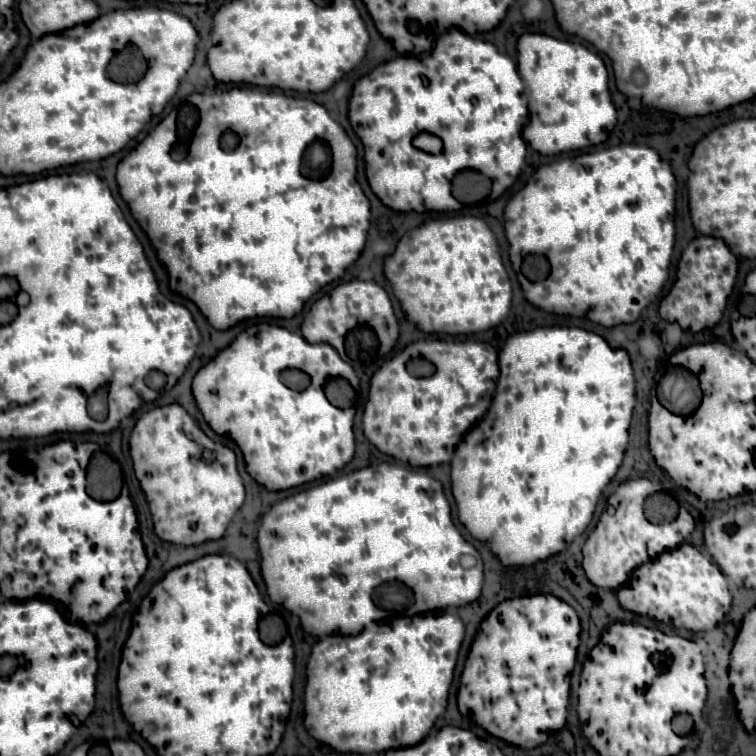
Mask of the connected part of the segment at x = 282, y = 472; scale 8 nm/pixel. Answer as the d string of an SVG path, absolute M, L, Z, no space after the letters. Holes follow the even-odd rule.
M262 322L262 324L252 324L252 326L248 326L244 332L238 334L238 338L236 338L228 348L224 348L212 362L208 362L208 364L196 374L194 384L192 384L192 392L194 392L194 398L196 398L196 404L198 404L200 412L204 414L206 422L210 424L210 428L212 428L216 434L220 434L220 436L224 436L224 434L230 436L230 438L240 446L240 450L242 450L242 454L244 454L246 470L250 472L250 476L252 476L258 484L266 486L268 490L288 490L288 488L294 488L294 486L300 486L300 484L306 484L312 482L312 480L322 479L322 476L334 475L338 470L344 468L344 466L352 460L352 456L354 456L356 444L354 444L354 432L352 432L352 428L354 428L354 414L356 414L356 410L340 410L340 408L336 408L336 406L332 406L332 404L328 402L328 398L324 396L322 386L324 386L326 378L332 378L332 376L342 376L342 378L346 378L346 380L358 380L354 368L352 368L348 362L344 362L344 360L336 354L336 350L332 350L332 346L328 346L328 344L310 344L310 342L306 342L300 334L294 334L294 332L288 332L286 328L280 328L280 326L272 326L272 324ZM284 368L298 368L298 370L305 372L309 375L312 386L308 386L304 392L294 392L294 390L284 388L284 384L280 384L280 380L278 380L278 374L280 374L280 370L284 370Z

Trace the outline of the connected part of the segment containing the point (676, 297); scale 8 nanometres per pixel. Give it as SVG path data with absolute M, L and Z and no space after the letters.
M712 236L694 238L682 252L682 258L678 262L676 282L670 294L660 302L660 316L666 322L676 322L680 324L682 330L692 330L692 332L716 326L718 320L722 318L728 296L732 294L736 274L738 274L738 258L728 250L722 238L712 238Z

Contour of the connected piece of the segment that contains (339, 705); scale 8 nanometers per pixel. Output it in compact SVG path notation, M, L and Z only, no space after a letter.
M426 614L426 616L416 616L416 618L394 618L392 622L382 622L370 628L364 628L360 634L356 636L340 636L340 634L332 634L319 639L312 648L310 660L308 660L308 684L306 684L306 730L320 742L340 750L340 752L358 752L358 754L374 754L374 752L384 752L384 750L394 750L394 748L406 748L406 746L416 746L434 726L436 718L446 710L448 704L448 690L454 676L454 668L456 668L456 660L458 660L458 644L462 644L464 640L464 624L460 618L452 616L452 614Z

